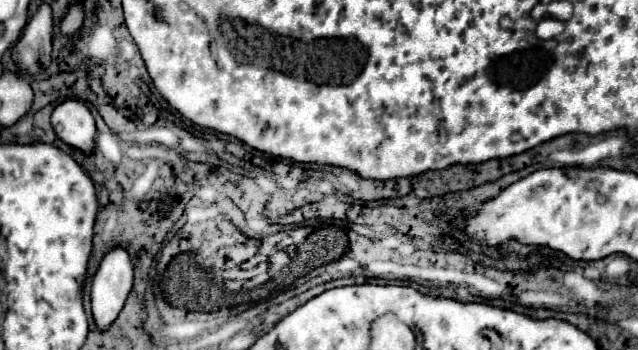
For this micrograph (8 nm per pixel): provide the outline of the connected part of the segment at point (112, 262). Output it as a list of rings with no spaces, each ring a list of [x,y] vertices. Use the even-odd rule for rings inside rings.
[[[122,246],[108,250],[92,278],[92,314],[100,330],[106,330],[120,314],[132,288],[132,262]]]

